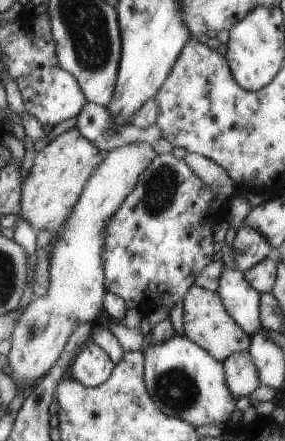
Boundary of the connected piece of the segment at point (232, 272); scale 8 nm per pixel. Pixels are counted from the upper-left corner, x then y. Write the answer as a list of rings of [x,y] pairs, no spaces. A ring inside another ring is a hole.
[[[224,266],[219,278],[217,293],[233,322],[249,336],[261,329],[260,294],[246,282],[240,269]]]

